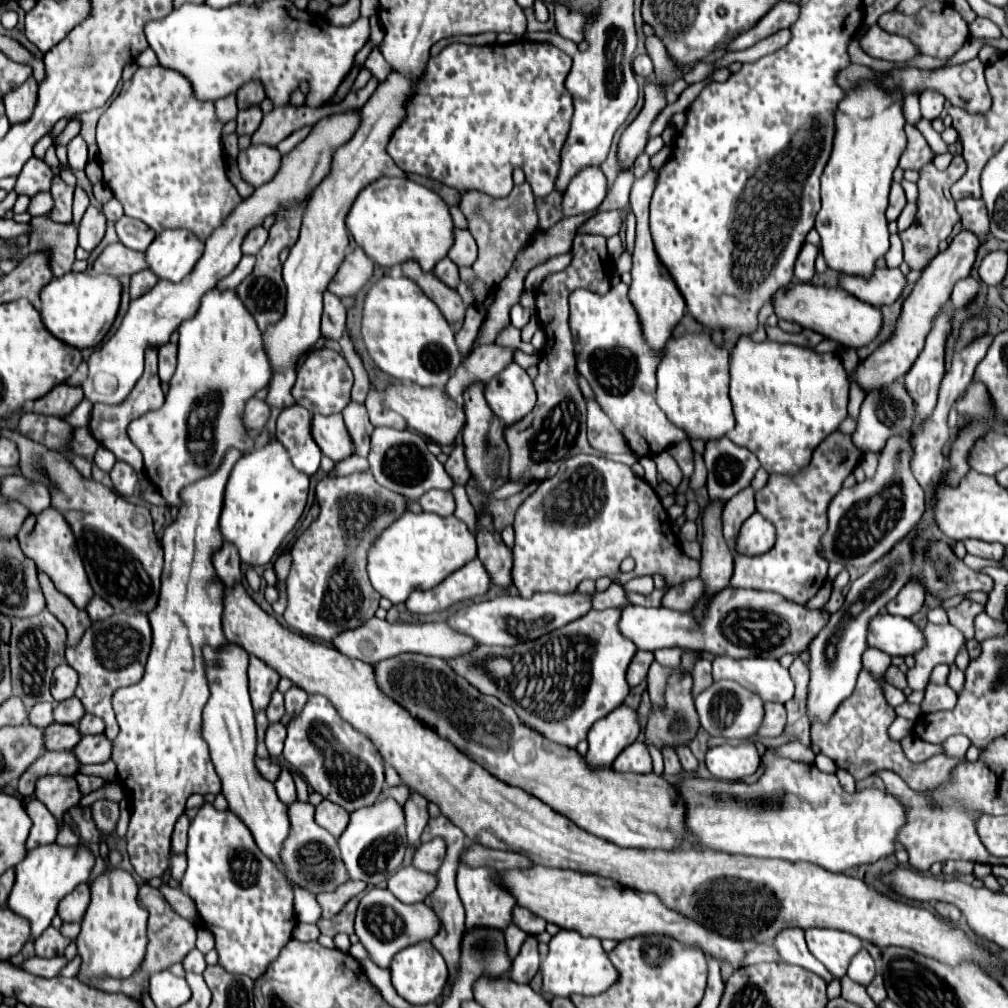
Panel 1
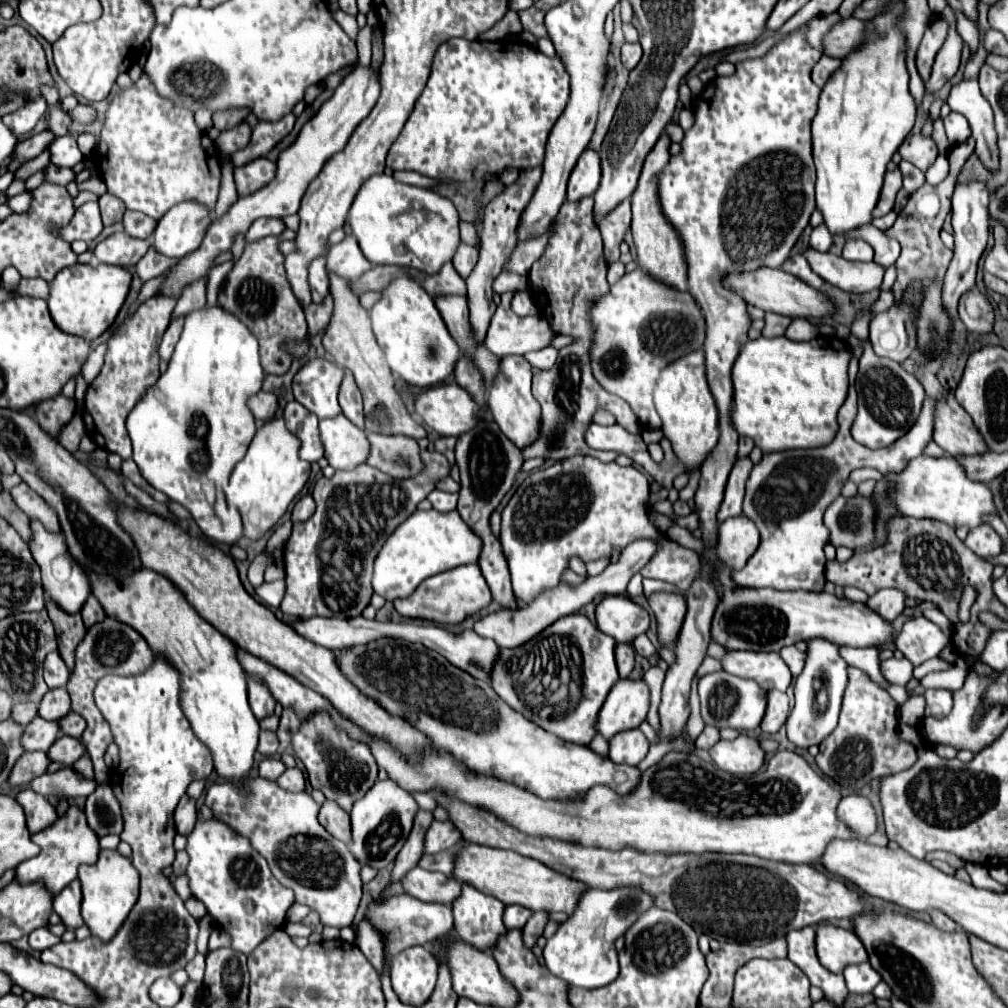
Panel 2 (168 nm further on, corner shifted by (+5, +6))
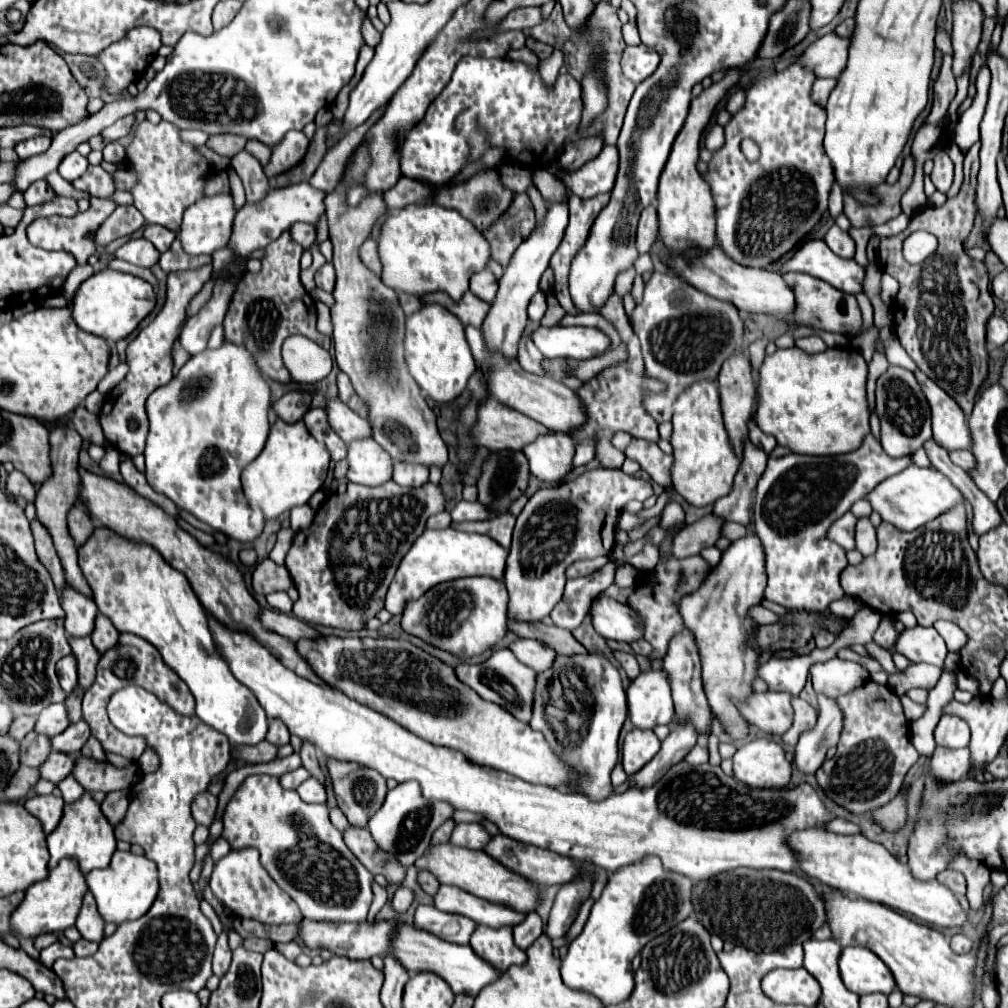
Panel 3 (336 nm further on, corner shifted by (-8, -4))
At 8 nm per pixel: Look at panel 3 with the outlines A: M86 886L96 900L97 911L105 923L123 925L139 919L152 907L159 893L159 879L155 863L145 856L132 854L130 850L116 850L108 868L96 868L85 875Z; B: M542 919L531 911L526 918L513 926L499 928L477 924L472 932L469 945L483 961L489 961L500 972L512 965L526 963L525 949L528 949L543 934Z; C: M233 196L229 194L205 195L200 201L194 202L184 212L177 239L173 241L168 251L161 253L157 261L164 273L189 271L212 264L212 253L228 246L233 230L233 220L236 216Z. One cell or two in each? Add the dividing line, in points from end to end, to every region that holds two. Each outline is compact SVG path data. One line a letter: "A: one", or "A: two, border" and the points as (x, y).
A: one
B: two, border (513, 926), (513, 941), (524, 950)
C: two, border (178, 237), (181, 248), (188, 254), (208, 254), (210, 256)

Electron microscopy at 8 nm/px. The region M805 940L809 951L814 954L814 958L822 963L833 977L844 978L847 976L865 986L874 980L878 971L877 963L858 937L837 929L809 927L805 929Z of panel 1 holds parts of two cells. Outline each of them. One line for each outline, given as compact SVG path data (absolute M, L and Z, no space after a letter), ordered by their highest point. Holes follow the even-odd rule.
M809 927L805 929L805 940L809 951L814 954L833 977L847 976L851 959L864 946L862 940L837 929Z
M866 945L860 948L860 951L851 959L848 966L847 977L853 979L858 984L867 986L868 983L874 980L875 974L878 971L875 959L866 949Z

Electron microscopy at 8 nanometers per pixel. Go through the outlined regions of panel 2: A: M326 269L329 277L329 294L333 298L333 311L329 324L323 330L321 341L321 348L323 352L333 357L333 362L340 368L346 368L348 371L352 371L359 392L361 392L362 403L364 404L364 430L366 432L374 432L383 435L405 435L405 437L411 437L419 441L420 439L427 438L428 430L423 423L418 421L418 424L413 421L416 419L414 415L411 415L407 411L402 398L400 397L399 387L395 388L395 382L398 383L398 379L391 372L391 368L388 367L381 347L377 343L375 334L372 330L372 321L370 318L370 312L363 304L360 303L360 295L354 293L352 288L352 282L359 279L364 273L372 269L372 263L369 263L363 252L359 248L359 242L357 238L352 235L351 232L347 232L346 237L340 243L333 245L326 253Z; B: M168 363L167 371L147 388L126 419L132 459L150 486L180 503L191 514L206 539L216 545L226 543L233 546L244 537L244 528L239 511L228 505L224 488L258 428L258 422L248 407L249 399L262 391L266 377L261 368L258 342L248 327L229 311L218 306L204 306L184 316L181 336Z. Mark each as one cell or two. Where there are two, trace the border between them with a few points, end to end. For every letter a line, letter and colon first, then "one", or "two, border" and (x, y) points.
A: two, border (329, 273), (333, 271), (352, 281)
B: one

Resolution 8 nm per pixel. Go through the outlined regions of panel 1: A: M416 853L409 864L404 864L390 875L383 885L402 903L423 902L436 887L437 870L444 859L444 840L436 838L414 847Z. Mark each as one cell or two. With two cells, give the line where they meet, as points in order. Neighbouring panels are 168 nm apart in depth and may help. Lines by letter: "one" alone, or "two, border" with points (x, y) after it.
A: two, border (409, 864), (419, 871), (434, 874)

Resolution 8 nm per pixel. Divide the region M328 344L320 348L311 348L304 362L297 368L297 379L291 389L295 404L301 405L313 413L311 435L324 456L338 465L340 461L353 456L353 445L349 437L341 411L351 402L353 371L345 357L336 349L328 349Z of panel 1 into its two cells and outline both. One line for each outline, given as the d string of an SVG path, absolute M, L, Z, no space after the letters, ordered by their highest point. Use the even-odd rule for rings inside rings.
M328 344L320 348L311 348L304 362L297 368L297 379L291 389L295 404L301 405L313 414L333 415L341 413L351 402L353 371L345 357L336 349L328 349Z
M341 413L313 414L311 435L323 455L330 457L336 465L353 456L353 445Z

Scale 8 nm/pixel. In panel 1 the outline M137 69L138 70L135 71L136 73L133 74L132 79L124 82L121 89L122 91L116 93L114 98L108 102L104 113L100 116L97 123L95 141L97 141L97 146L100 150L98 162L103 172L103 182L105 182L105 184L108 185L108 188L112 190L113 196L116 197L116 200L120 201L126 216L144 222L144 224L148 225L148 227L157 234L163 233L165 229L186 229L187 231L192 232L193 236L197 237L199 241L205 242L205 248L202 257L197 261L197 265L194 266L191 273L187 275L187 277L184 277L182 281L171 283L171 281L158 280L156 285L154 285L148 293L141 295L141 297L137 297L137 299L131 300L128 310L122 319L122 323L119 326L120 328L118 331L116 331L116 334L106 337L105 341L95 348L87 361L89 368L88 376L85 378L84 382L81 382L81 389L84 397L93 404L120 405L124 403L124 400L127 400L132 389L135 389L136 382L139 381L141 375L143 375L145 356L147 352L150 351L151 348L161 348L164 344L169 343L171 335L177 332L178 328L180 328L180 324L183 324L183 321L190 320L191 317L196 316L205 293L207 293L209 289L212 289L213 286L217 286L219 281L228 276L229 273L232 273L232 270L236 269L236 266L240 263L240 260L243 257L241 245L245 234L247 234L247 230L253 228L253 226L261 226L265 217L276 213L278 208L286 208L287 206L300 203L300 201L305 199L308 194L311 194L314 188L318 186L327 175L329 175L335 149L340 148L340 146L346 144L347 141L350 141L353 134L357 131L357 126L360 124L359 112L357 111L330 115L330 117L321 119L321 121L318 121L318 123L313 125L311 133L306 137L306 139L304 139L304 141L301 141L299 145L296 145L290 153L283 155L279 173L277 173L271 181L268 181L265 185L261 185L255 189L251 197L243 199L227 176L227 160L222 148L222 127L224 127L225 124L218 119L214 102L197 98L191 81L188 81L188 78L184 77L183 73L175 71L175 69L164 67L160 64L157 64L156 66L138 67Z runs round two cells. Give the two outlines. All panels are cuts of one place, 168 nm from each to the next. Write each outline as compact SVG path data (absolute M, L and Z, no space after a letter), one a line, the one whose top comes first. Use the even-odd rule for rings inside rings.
M160 64L137 69L132 79L124 82L122 91L108 102L97 123L95 141L100 150L98 162L103 182L120 201L124 214L144 222L153 232L186 229L205 242L243 200L227 176L222 148L225 124L218 119L214 102L197 98L191 81L183 73Z
M357 111L330 115L330 117L326 117L318 121L318 123L315 123L311 133L306 139L301 141L299 145L296 145L290 153L283 155L279 173L277 173L271 181L255 189L251 197L243 199L239 208L237 208L235 212L232 212L231 216L227 217L227 220L224 220L224 224L220 225L219 229L215 229L215 232L208 237L207 241L205 241L202 257L200 257L200 260L197 261L197 265L194 266L194 269L192 269L187 277L184 277L184 279L178 283L158 280L156 285L154 285L148 293L130 301L128 310L116 334L106 337L105 341L95 348L87 361L89 372L84 382L81 382L81 389L84 397L90 401L90 403L120 405L124 403L124 400L127 400L132 389L135 389L136 382L139 381L141 375L143 375L147 352L150 351L151 348L161 348L164 344L169 343L171 335L177 332L178 328L180 328L180 324L196 316L205 293L207 293L209 289L212 289L213 286L217 286L219 281L228 276L229 273L232 273L232 270L236 269L236 266L243 257L241 245L245 234L247 234L247 230L253 228L253 226L261 226L265 217L276 213L278 208L286 208L287 206L300 203L308 194L311 194L314 188L329 175L335 149L340 148L340 146L352 139L359 124L360 117Z

